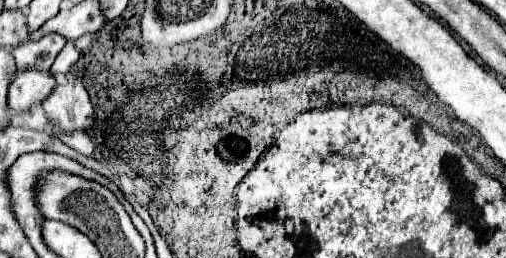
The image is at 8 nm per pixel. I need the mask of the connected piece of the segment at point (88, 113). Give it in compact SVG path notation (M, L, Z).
M73 71L67 73L67 85L57 85L51 97L43 101L43 109L47 123L57 125L61 133L89 131L93 127L93 105Z

